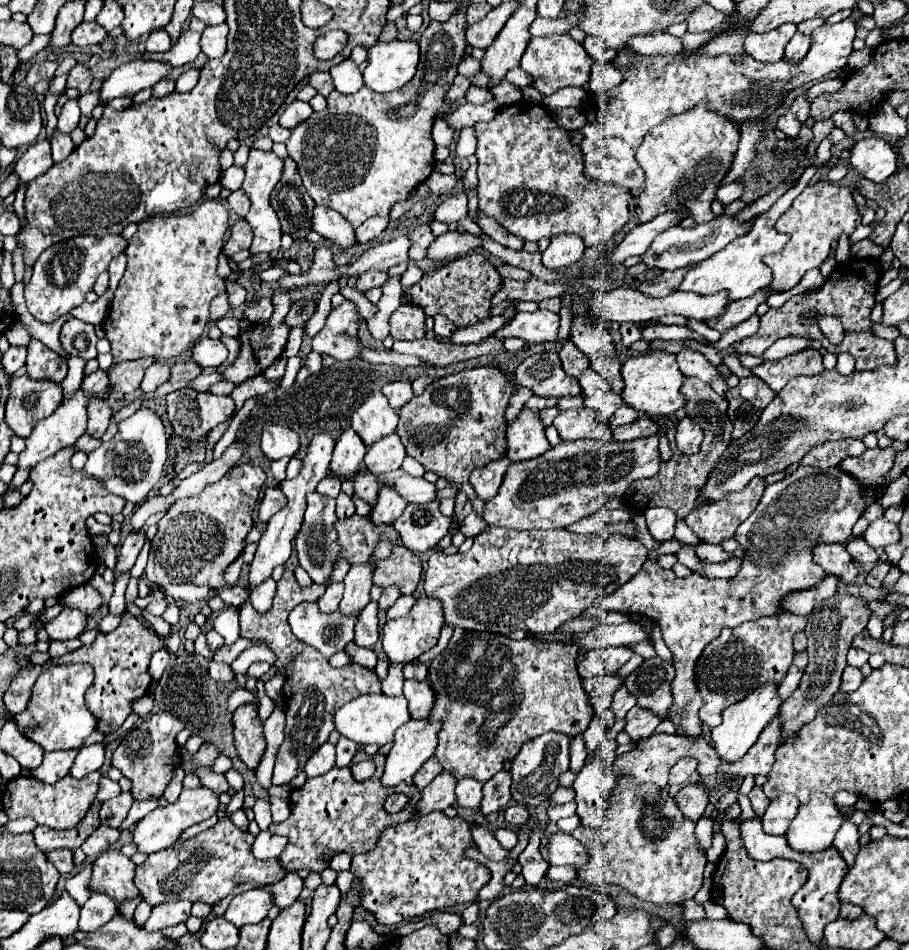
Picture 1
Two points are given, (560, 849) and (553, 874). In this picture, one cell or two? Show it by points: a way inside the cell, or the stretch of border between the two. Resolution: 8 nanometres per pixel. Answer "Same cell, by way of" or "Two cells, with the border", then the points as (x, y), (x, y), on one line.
Two cells, with the border (550, 866), (558, 867), (563, 865), (570, 865), (578, 870)

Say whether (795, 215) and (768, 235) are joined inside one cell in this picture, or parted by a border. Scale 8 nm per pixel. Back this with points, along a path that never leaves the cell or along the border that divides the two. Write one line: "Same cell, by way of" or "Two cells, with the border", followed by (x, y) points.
Two cells, with the border (784, 248), (790, 241), (790, 235), (785, 232), (778, 232), (775, 225), (778, 218), (792, 206), (792, 202), (799, 196)

